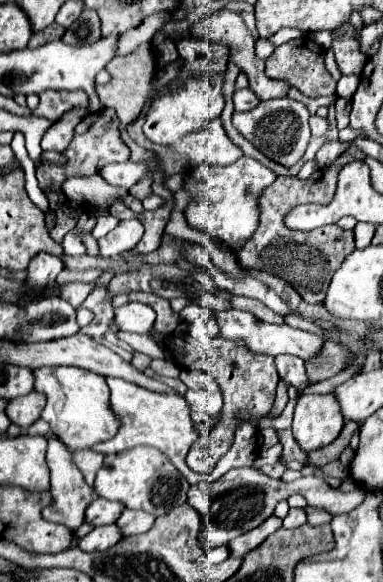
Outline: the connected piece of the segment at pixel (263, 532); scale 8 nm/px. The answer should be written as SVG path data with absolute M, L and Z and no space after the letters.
M274 516L274 518L266 520L262 526L258 526L258 530L252 530L250 534L242 534L242 536L234 538L234 542L228 544L230 558L244 558L248 552L258 548L270 534L274 534L280 526L282 526L282 520L278 516Z

